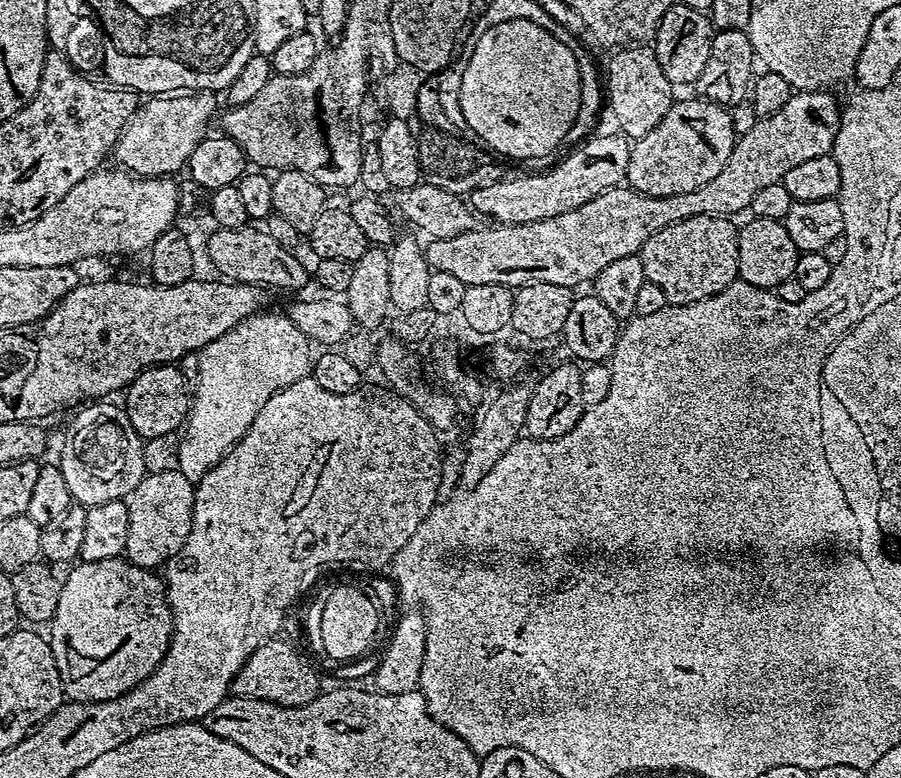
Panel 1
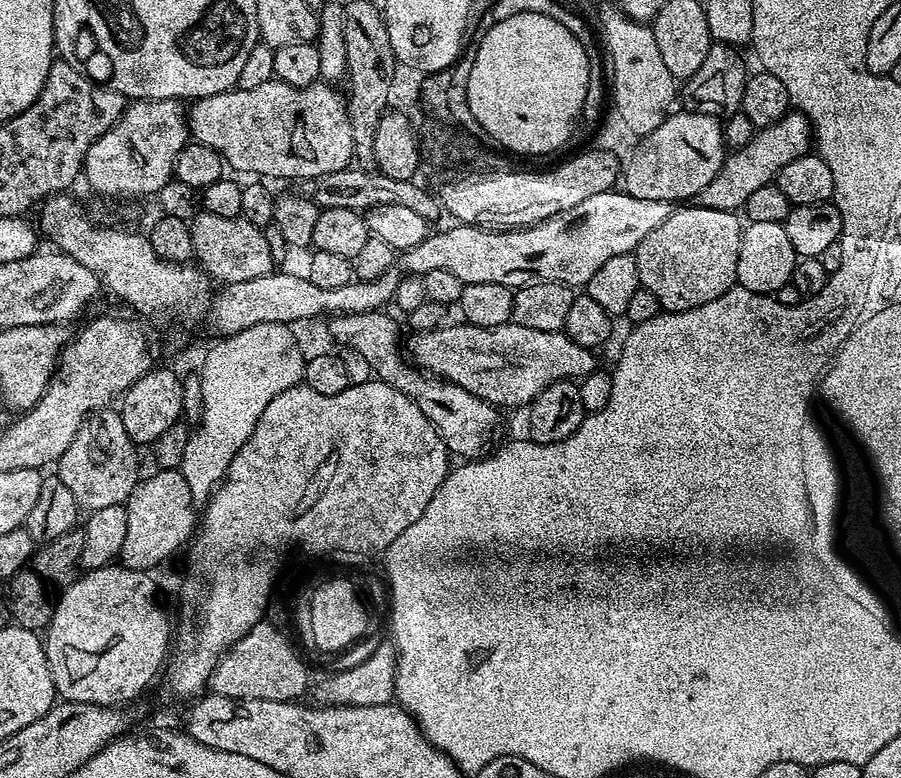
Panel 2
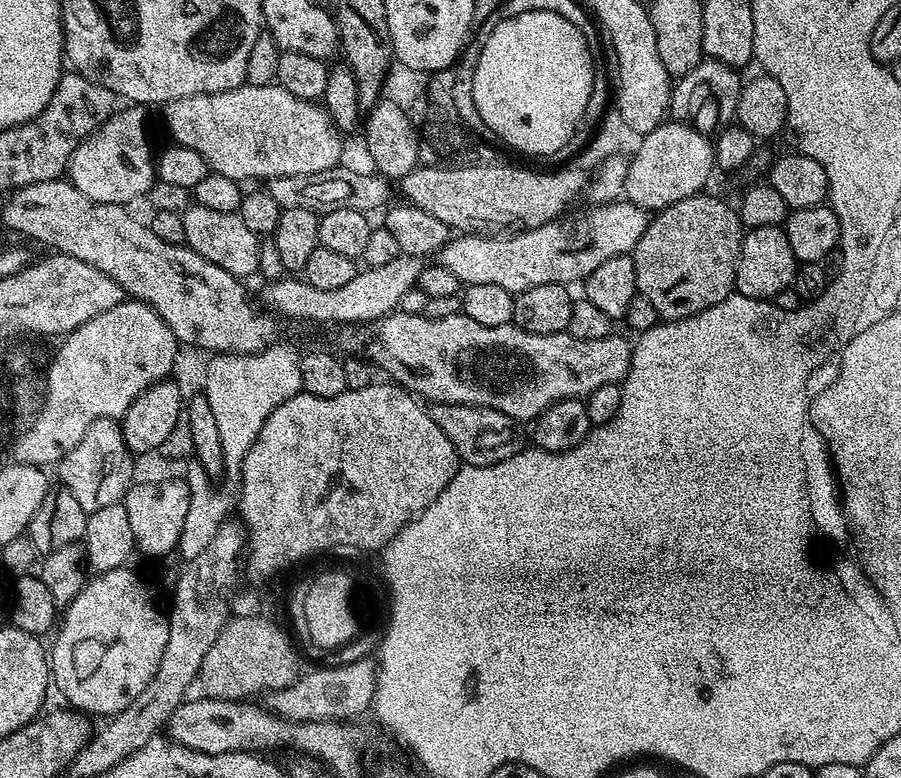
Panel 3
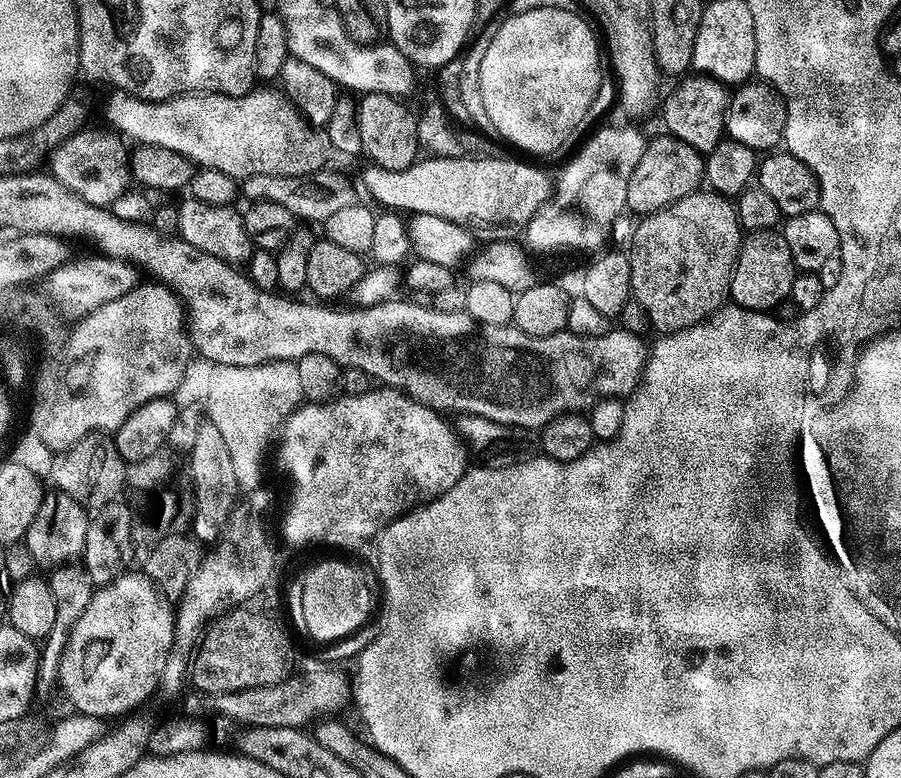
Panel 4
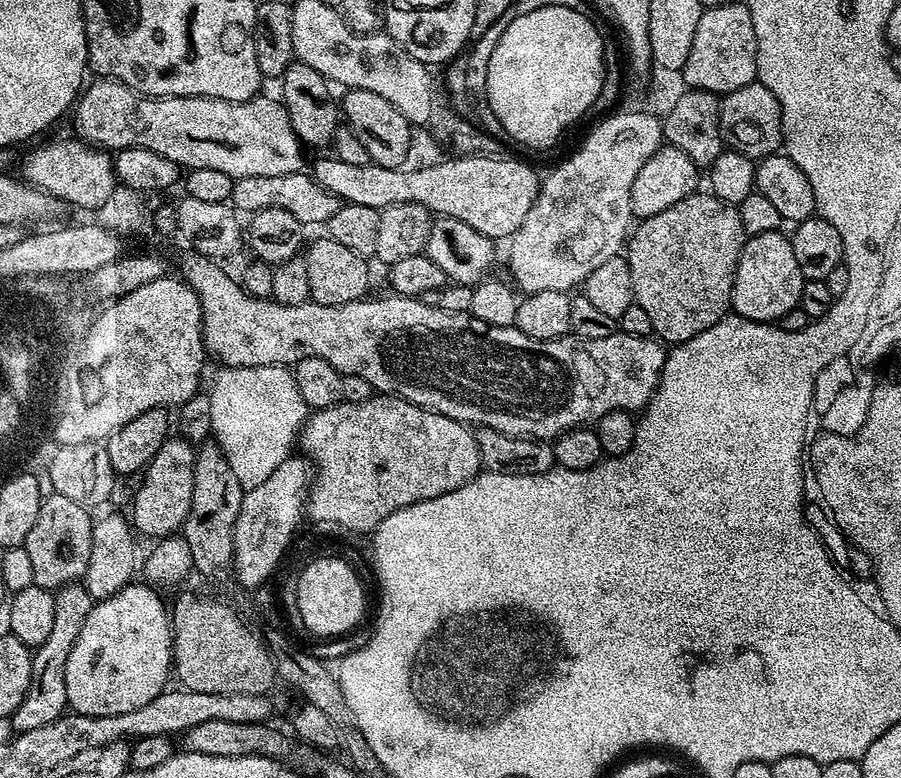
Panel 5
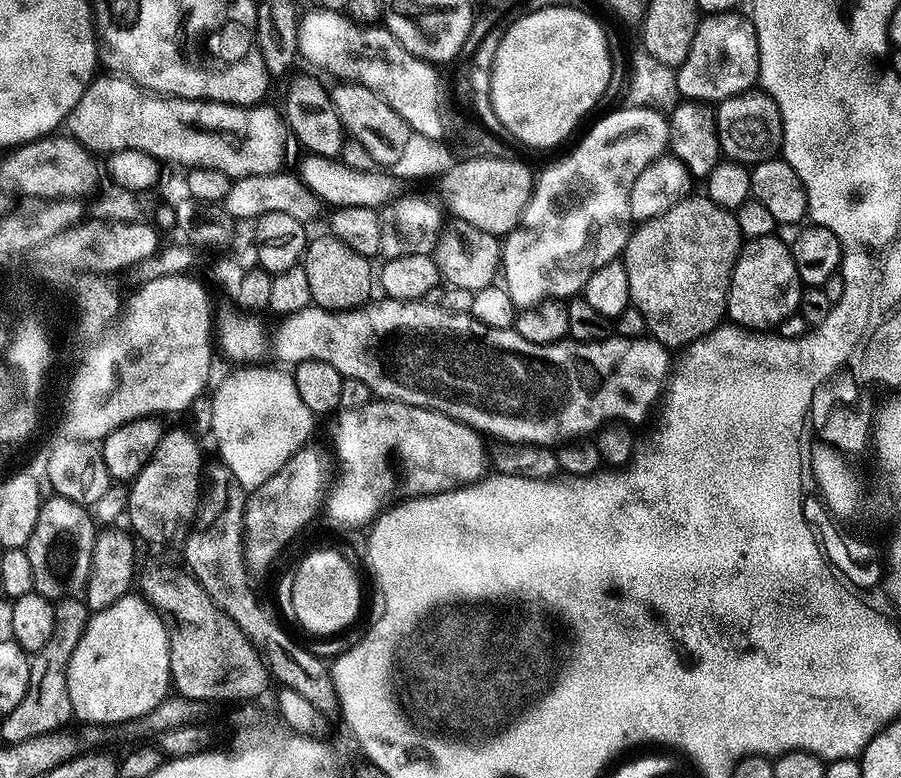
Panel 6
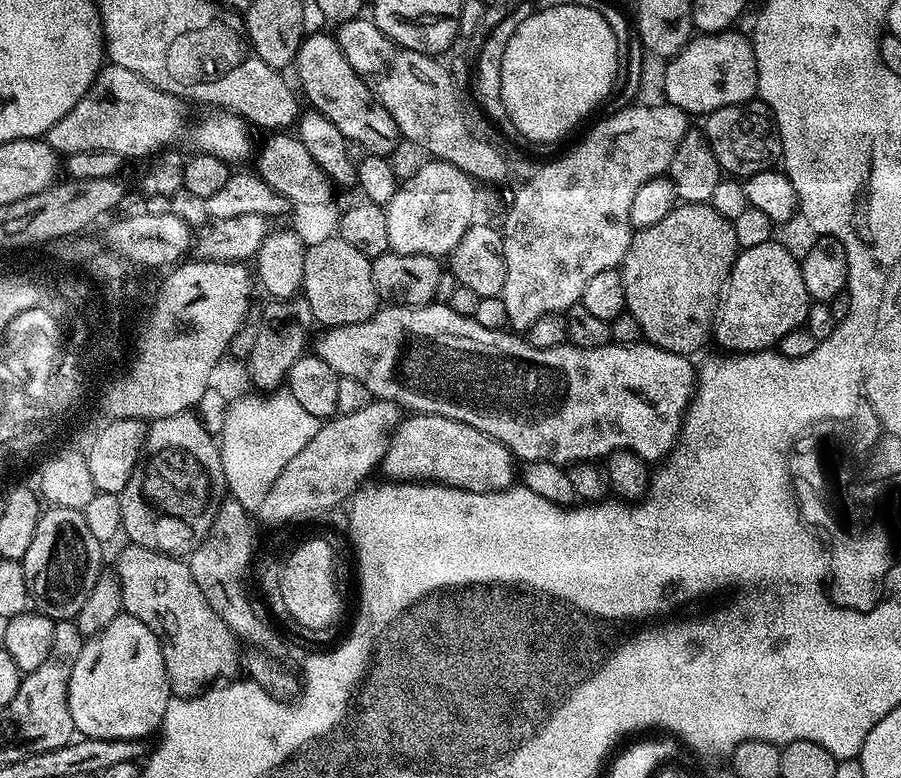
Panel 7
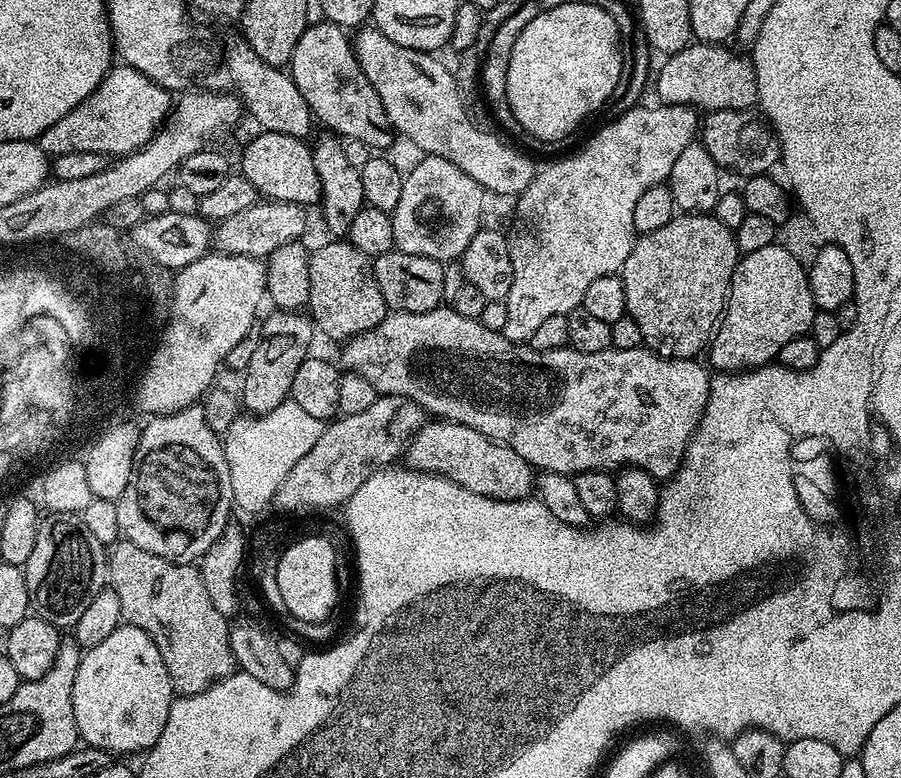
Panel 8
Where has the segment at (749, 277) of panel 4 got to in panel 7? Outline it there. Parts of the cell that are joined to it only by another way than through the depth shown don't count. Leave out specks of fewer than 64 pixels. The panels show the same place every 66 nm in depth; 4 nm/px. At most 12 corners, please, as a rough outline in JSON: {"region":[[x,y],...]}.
{"region":[[736,253],[714,321],[729,353],[775,349],[808,319],[799,259]]}

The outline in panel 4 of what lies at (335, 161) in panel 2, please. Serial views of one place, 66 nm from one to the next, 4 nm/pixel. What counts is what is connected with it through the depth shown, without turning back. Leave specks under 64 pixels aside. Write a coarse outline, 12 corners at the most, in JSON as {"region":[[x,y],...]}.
{"region":[[287,96],[140,100],[108,120],[237,182],[319,173],[325,137]]}

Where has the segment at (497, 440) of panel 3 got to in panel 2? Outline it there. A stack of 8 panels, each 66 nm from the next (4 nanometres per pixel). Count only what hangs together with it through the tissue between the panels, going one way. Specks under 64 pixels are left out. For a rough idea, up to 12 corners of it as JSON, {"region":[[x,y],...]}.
{"region":[[377,310],[327,321],[436,427],[453,457],[481,459],[501,413],[417,368],[395,318]]}

